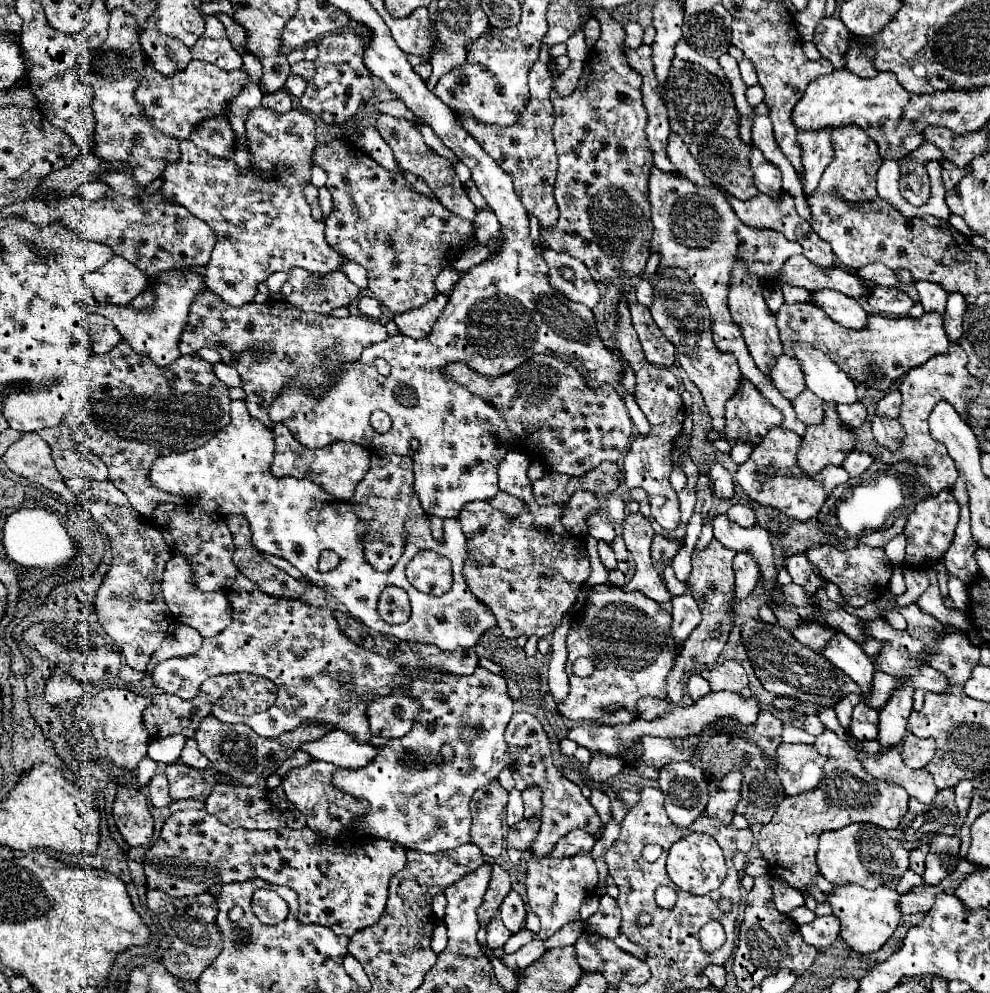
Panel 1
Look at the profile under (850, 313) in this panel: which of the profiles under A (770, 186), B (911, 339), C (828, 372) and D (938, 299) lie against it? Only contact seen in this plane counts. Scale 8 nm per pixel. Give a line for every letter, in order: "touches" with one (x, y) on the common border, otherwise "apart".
A: apart
B: touches (837, 322)
C: apart
D: apart

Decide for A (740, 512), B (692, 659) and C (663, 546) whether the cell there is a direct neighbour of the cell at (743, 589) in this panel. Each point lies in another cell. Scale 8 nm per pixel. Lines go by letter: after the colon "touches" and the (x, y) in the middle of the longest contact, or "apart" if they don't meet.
A: apart
B: touches (734, 578)
C: apart

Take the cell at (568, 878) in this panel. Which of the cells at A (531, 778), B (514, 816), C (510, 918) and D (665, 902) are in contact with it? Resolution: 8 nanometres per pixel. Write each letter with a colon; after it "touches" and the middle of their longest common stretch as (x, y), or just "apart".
A: touches (538, 857)
B: apart
C: touches (525, 904)
D: apart

